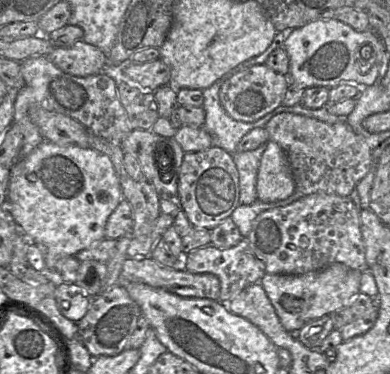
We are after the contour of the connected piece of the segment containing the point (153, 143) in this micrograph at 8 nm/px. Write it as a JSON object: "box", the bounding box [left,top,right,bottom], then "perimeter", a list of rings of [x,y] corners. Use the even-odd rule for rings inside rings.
{"box":[121,129,185,200],"perimeter":[[[133,129],[121,142],[121,147],[124,153],[132,154],[139,161],[143,179],[153,185],[160,197],[168,197],[175,200],[176,181],[163,184],[164,181],[162,181],[156,168],[155,149],[160,142],[172,147],[176,163],[182,163],[185,152],[174,137],[165,138],[153,133],[151,130]]]}

